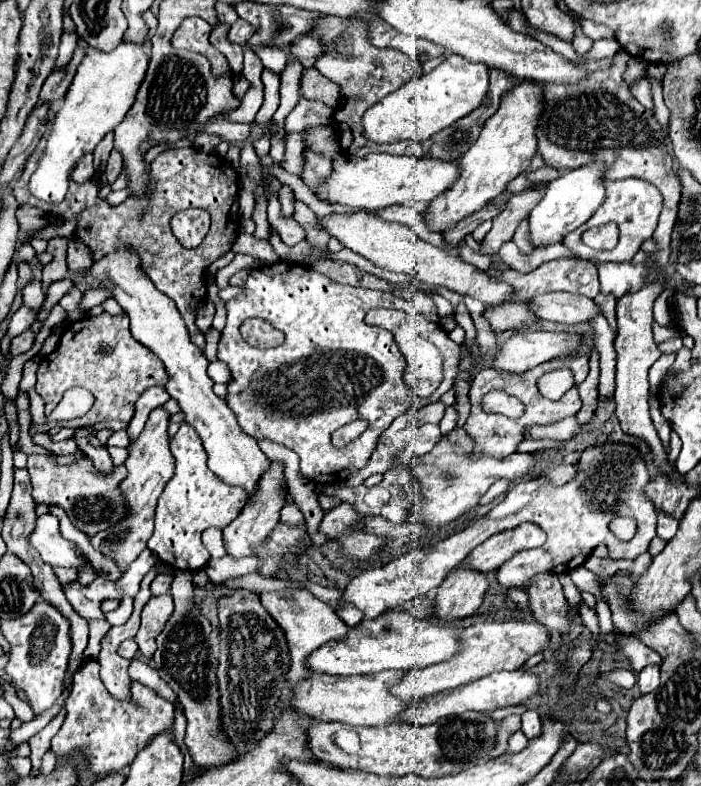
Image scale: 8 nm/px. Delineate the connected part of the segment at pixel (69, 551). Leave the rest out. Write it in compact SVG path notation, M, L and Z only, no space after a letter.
M51 513L37 517L35 529L29 535L29 545L37 549L41 559L49 565L79 567L85 563L85 557L79 553L79 549L61 537L59 521Z

